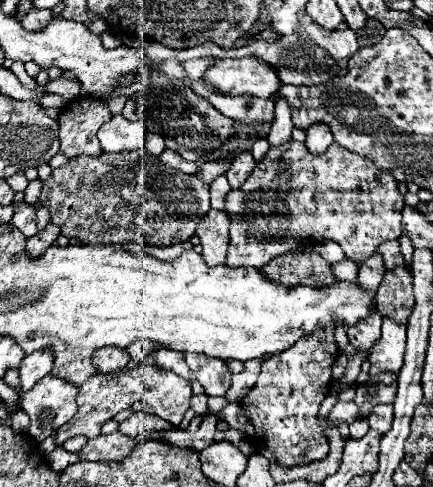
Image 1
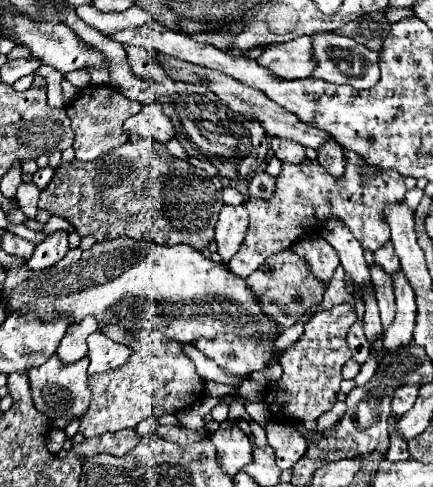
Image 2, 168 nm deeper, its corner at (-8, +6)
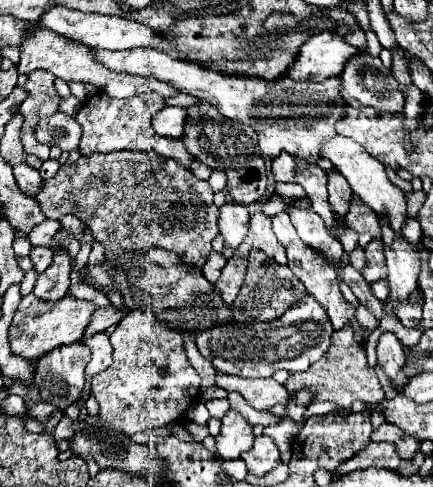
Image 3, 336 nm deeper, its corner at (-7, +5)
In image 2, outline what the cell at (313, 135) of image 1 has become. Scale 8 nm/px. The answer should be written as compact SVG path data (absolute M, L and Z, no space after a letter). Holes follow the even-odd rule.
M328 140L322 146L316 148L318 152L318 162L332 174L332 176L342 176L344 174L344 158L342 158L342 148L336 140Z

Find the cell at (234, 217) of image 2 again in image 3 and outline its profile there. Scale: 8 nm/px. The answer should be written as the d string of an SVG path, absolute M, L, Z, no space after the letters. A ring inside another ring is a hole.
M225 203L219 215L219 229L221 235L225 237L225 243L233 249L237 249L237 245L245 239L247 229L249 229L249 209L245 205L239 203Z

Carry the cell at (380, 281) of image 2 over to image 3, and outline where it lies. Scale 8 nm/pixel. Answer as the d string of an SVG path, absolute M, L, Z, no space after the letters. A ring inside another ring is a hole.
M383 333L377 343L377 365L387 375L391 387L401 393L403 387L409 383L409 377L403 373L405 353L401 341L393 333Z

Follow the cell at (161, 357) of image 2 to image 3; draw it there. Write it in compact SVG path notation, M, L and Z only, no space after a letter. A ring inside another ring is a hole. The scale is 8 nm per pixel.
M133 309L111 333L111 345L113 345L113 363L111 363L111 367L107 367L103 373L99 373L97 377L91 379L93 397L97 399L97 403L101 407L99 417L105 423L113 425L115 429L119 429L127 435L133 435L133 433L147 431L147 429L163 427L163 425L171 423L173 419L187 415L189 407L197 401L199 381L201 379L199 379L197 371L187 361L181 335L177 335L169 327L161 325L153 317L151 311Z

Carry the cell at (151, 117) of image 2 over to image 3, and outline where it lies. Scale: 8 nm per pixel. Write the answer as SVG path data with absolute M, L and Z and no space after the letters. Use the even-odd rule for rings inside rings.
M167 105L153 117L153 127L163 137L183 137L185 121L187 121L187 109L183 107L171 107Z

